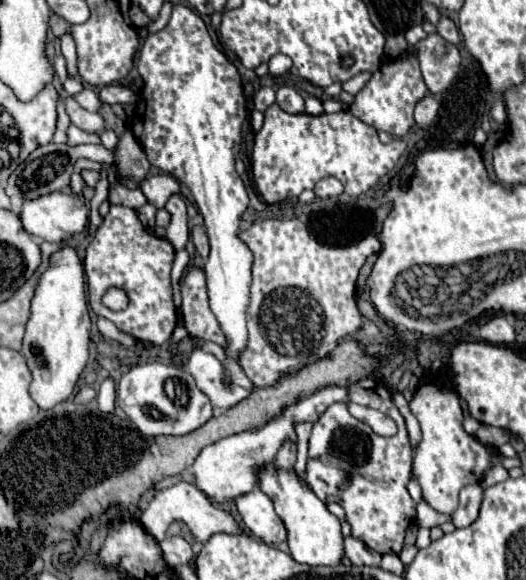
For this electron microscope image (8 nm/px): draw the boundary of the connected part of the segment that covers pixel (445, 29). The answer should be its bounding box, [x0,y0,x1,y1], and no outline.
[438,16,460,44]

